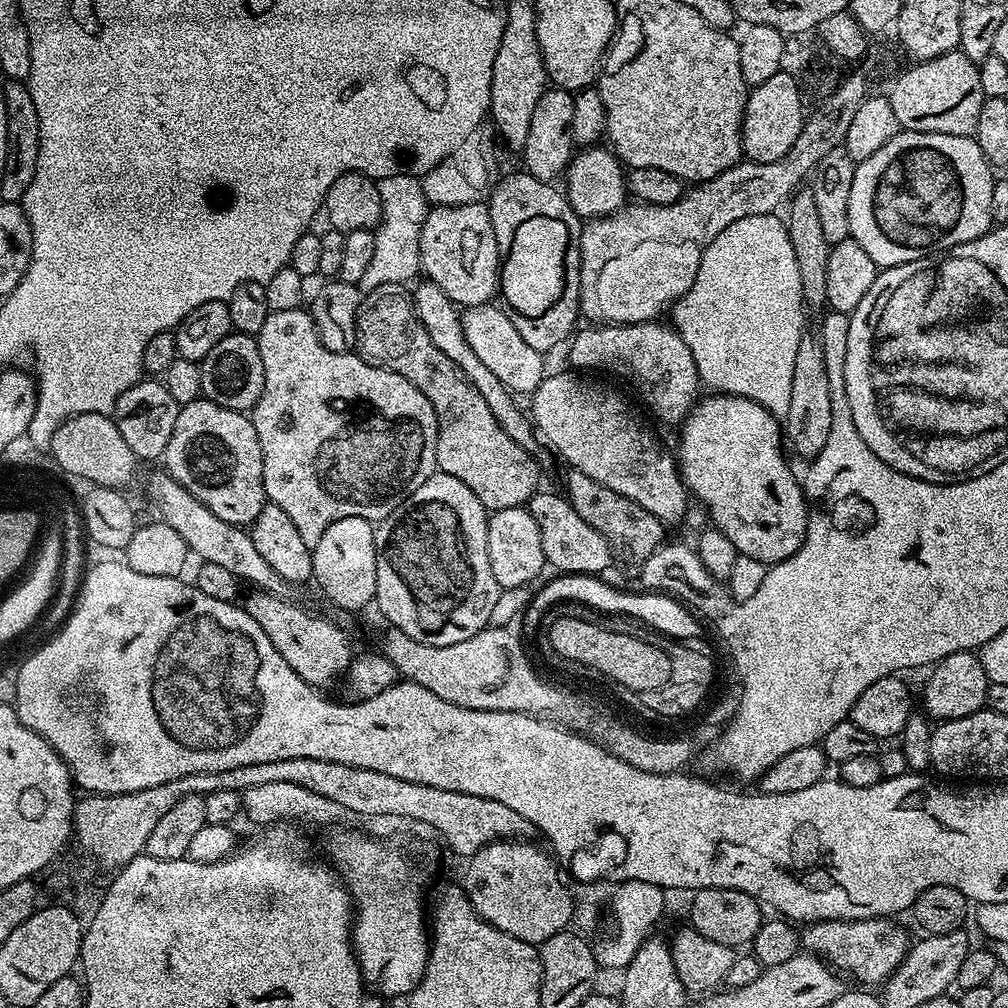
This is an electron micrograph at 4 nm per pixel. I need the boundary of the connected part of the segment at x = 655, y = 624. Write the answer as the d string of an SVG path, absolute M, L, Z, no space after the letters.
M564 574L554 577L536 596L531 597L522 614L522 628L525 637L534 635L546 610L558 602L578 602L600 612L608 614L626 614L632 618L641 620L648 627L662 633L663 637L678 639L682 642L691 641L701 634L703 623L699 617L678 598L661 592L648 590L638 592L624 592L602 580L601 577L592 574Z

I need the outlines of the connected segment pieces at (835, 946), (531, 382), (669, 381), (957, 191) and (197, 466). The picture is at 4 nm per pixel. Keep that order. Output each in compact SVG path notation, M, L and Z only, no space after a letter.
M892 918L817 920L803 929L802 944L811 955L820 957L837 973L853 976L857 985L880 986L896 973L910 947L910 939L896 922Z
M495 303L479 304L473 308L463 309L460 317L462 330L470 349L478 354L478 359L508 388L513 394L532 394L546 377L544 370L545 357L534 346L529 346L522 339L522 334L514 330L507 311Z
M650 320L640 324L581 327L567 345L568 360L576 367L573 369L593 368L596 372L609 372L633 384L637 394L644 399L645 406L658 419L669 420L676 426L688 415L697 399L696 391L701 391L702 381L696 369L694 354L690 354L690 346L682 342L671 323L662 323Z
M902 130L882 150L870 154L870 158L859 161L854 174L854 186L850 186L850 230L849 237L874 258L877 269L893 268L906 262L921 260L923 256L931 256L937 252L944 252L948 248L953 248L966 242L974 242L980 236L986 235L993 227L992 219L992 186L994 183L993 165L988 163L988 159L982 154L978 142L972 136L955 136L954 134L934 134L933 132L909 132Z
M195 400L181 407L178 422L174 422L174 434L170 434L170 442L163 454L163 459L168 460L167 471L182 487L189 488L211 512L218 514L218 518L222 518L223 522L239 526L251 526L266 500L264 458L260 455L256 433L246 431L249 424L247 415L226 410L212 400Z

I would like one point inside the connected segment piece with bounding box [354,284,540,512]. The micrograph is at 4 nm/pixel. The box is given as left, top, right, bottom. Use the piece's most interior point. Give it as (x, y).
(470, 444)

